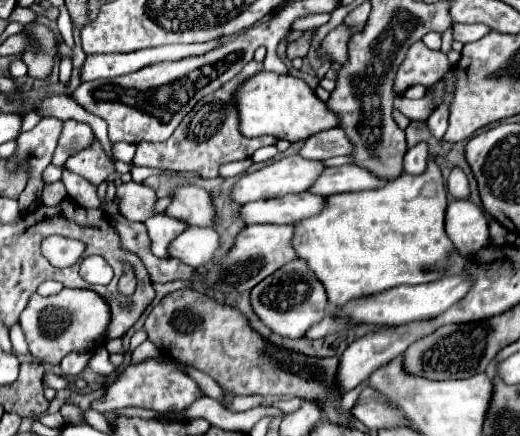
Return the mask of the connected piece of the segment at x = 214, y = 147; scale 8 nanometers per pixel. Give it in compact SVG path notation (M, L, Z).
M250 60L246 68L236 74L224 88L204 96L180 122L174 134L164 142L140 142L136 146L134 164L136 166L154 166L154 168L170 168L170 170L194 170L204 178L216 178L222 164L250 158L258 148L276 144L277 138L267 135L267 139L250 139L240 132L240 116L236 104L236 88L240 88L246 80L260 74L264 70L262 62Z

